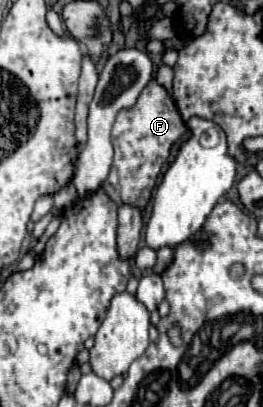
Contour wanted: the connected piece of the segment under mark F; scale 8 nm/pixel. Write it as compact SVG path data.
M149 81L149 85L141 91L137 103L121 111L113 123L111 131L111 143L115 149L111 173L101 185L105 193L117 203L117 205L137 205L143 207L151 199L153 187L157 183L161 165L167 161L171 145L187 131L175 101L169 97L165 87L157 85L157 81Z

